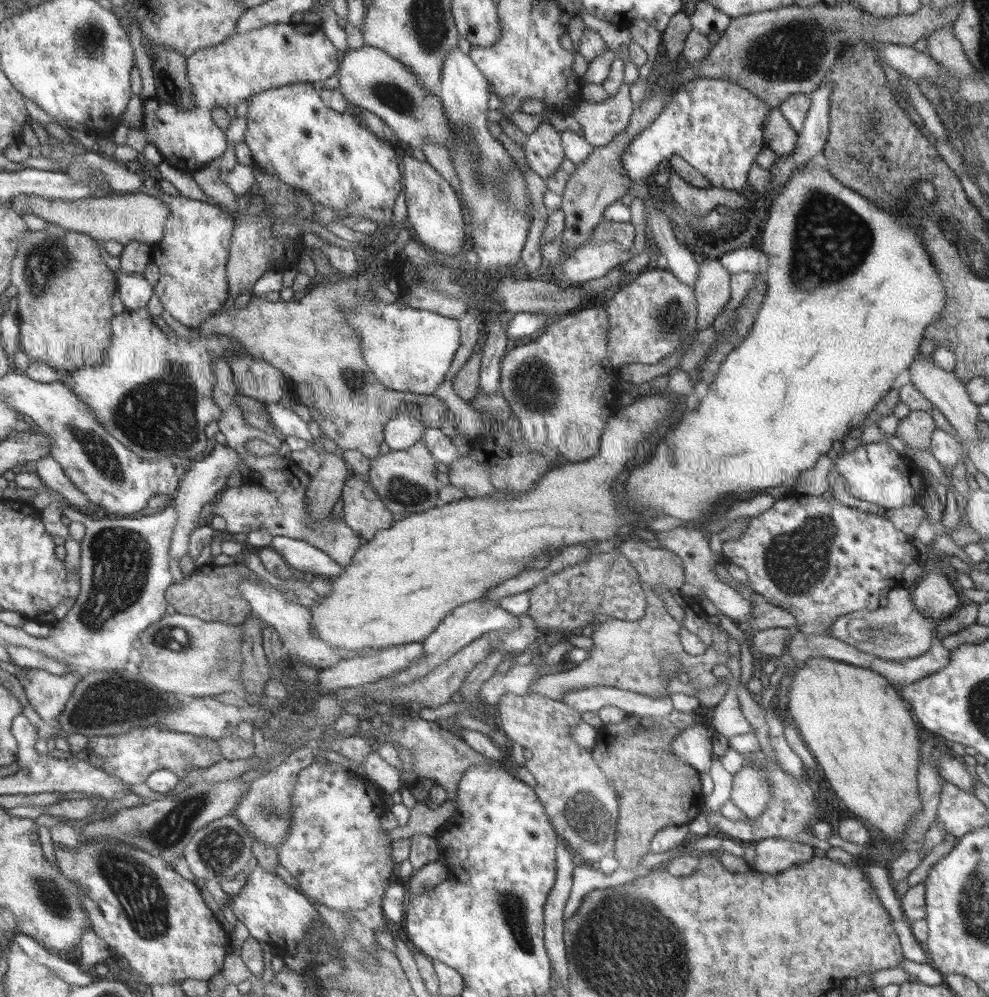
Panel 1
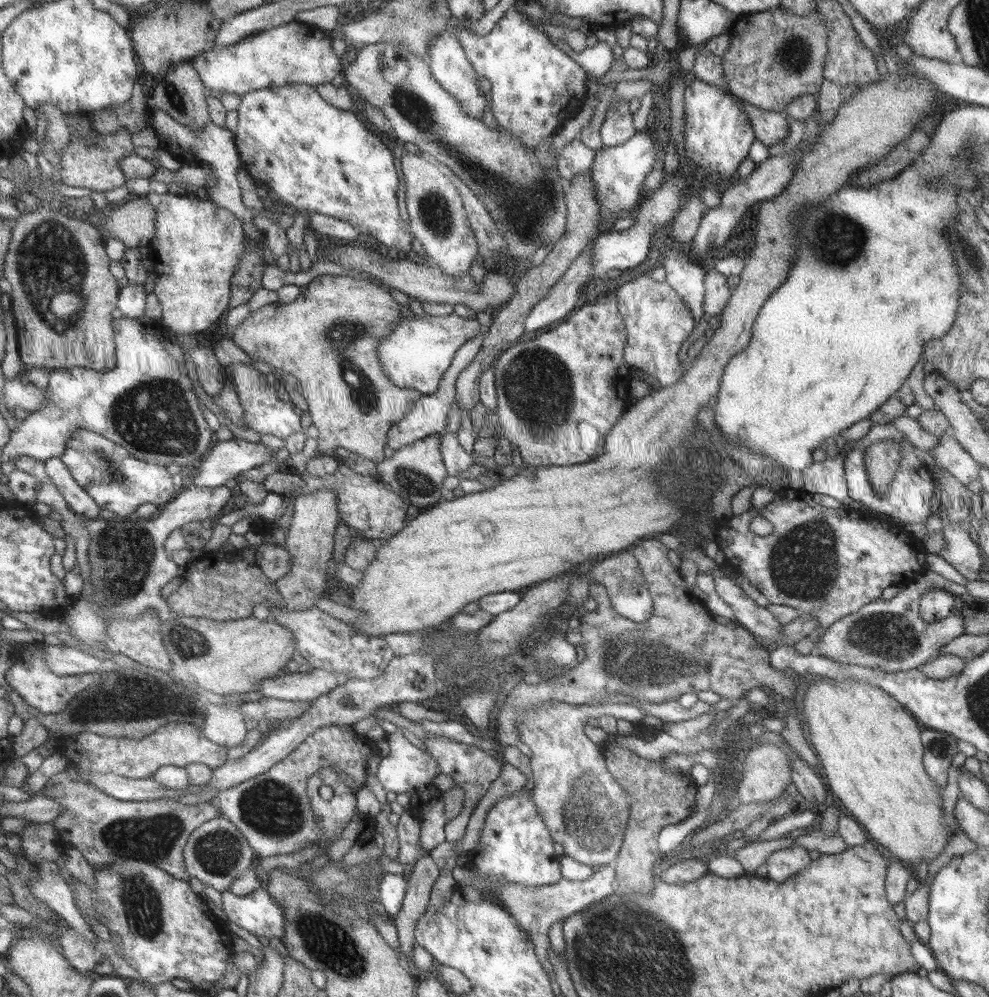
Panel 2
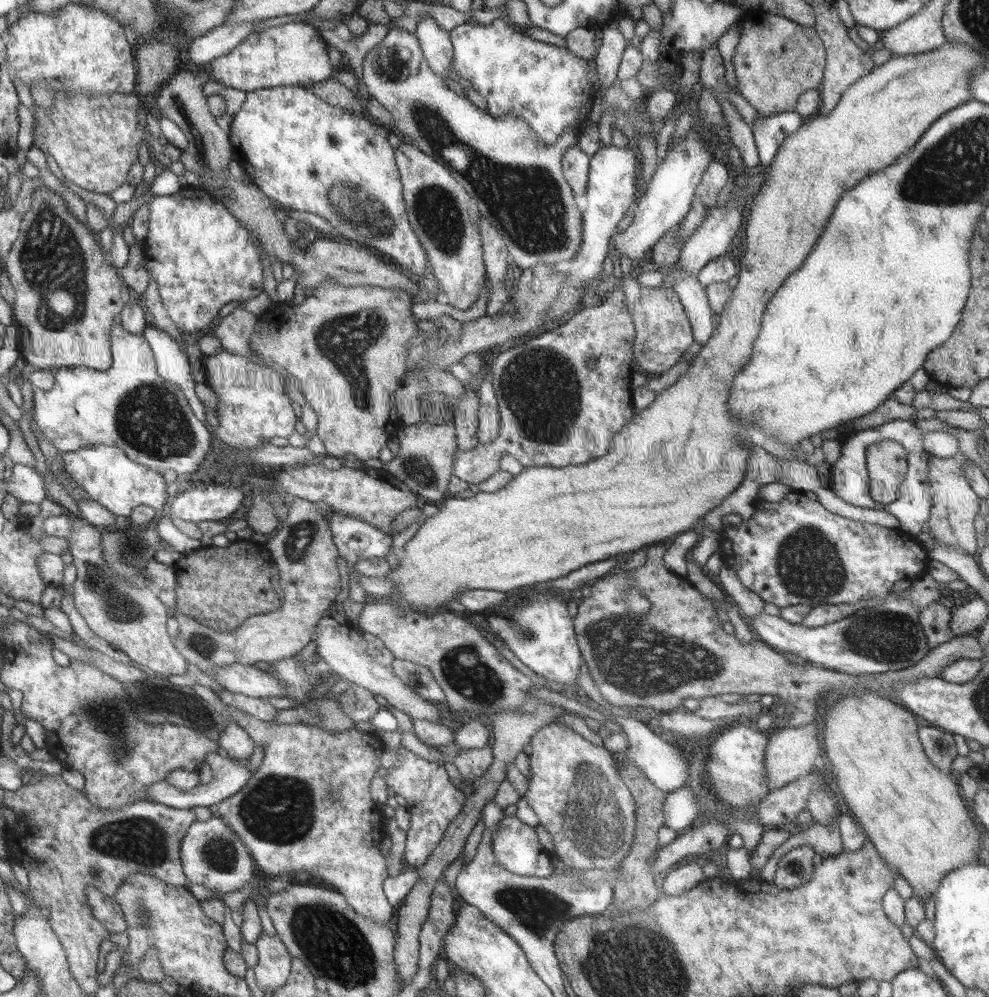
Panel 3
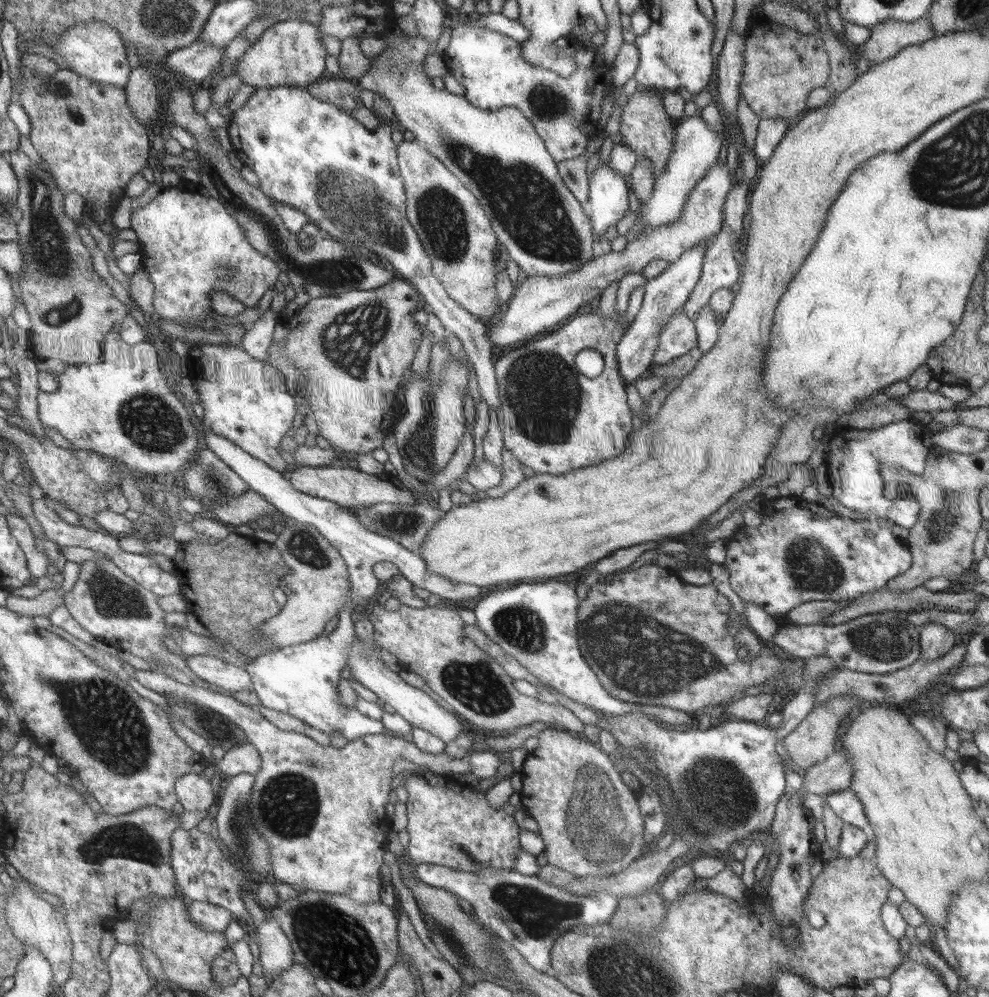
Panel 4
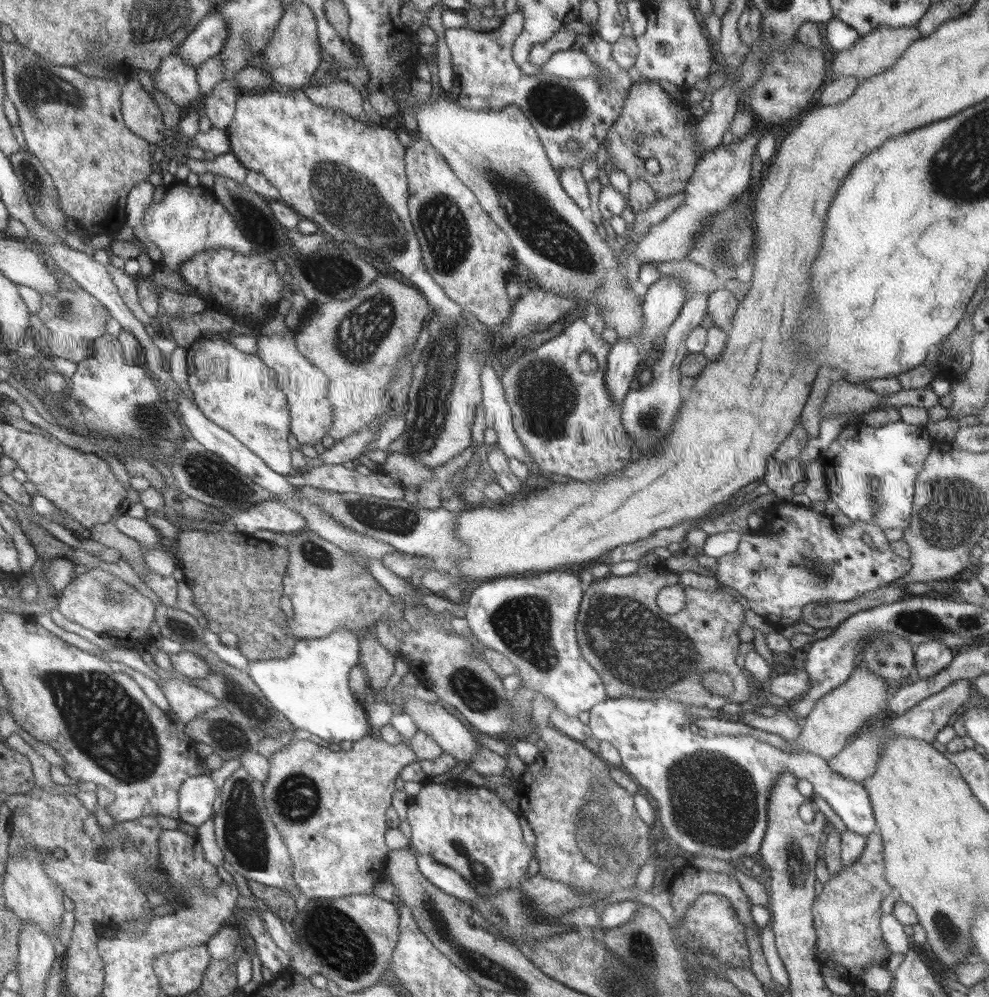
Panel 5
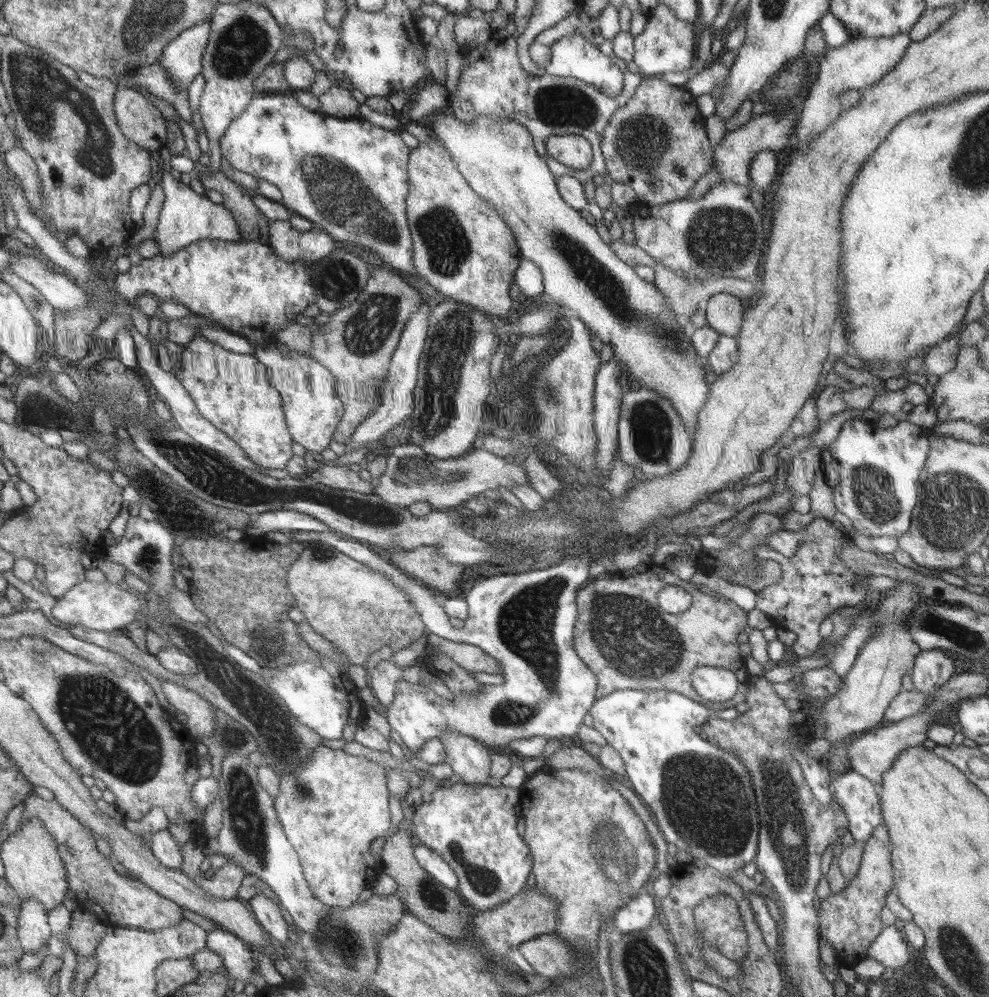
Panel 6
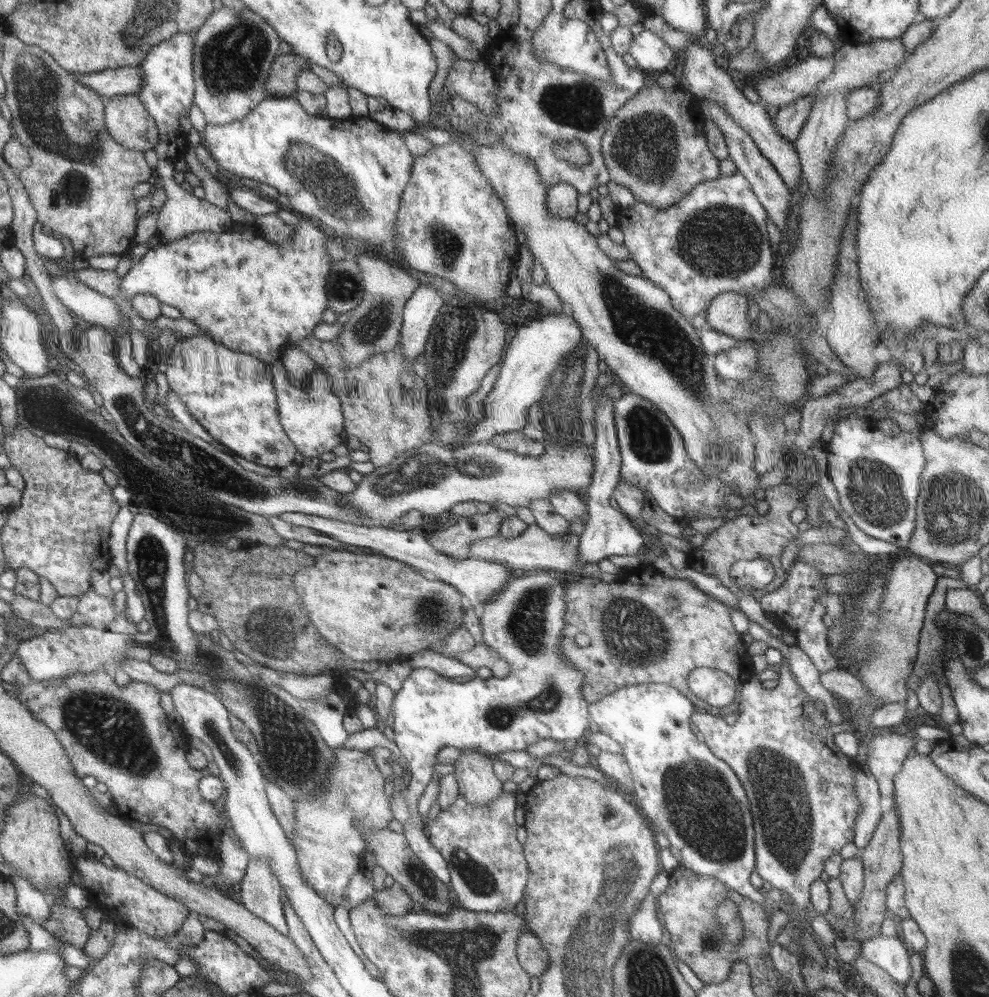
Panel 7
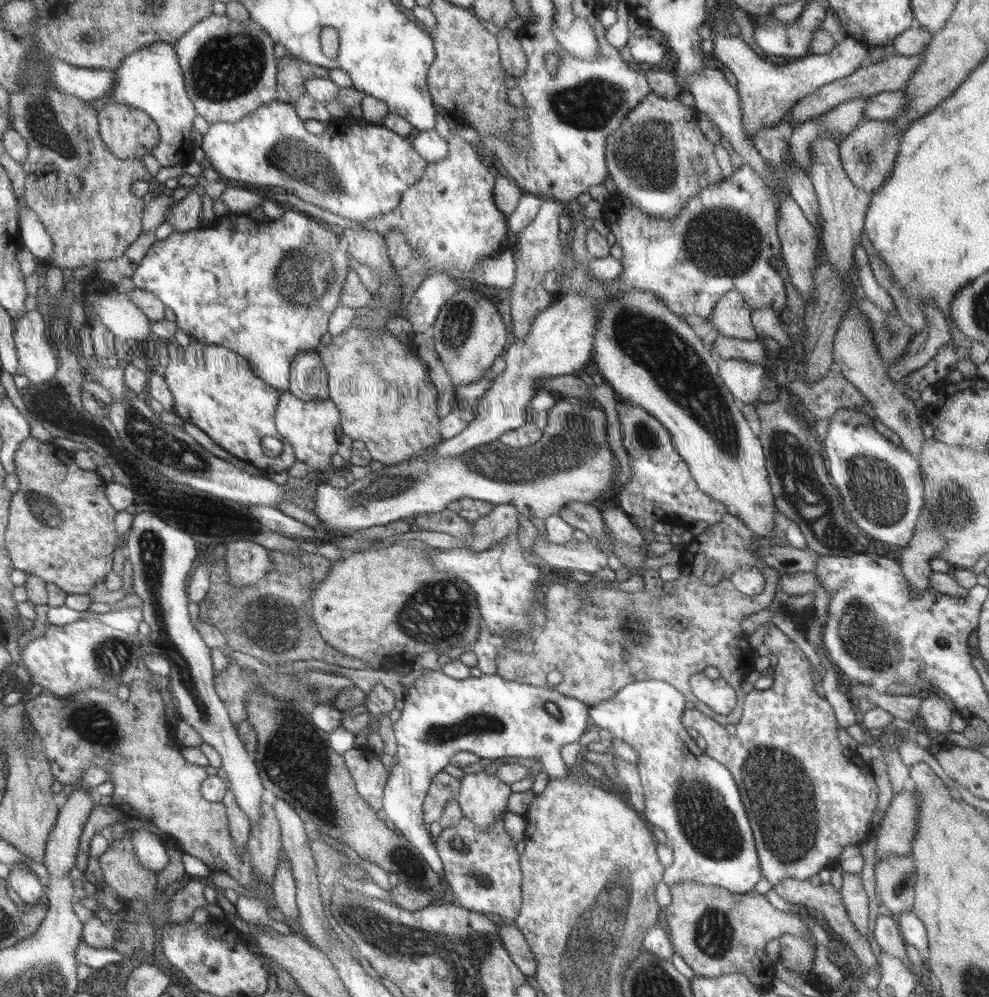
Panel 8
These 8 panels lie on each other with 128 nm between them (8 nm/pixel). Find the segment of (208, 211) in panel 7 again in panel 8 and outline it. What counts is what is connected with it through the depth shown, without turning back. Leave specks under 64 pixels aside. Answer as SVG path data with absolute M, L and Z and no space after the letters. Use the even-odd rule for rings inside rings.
M188 193L186 197L173 201L168 209L166 222L174 226L174 231L184 232L194 230L200 227L200 218L202 218L202 200L198 193Z

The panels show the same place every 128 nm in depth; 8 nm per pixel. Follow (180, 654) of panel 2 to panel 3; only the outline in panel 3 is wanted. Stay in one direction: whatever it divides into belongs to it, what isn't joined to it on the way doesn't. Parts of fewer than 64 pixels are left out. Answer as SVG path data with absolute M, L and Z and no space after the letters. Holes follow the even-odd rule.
M302 498L289 499L288 518L282 521L277 530L264 544L279 570L279 584L283 590L285 599L280 608L272 612L250 616L244 620L234 632L216 632L208 625L202 624L194 617L186 616L178 609L174 613L179 622L179 634L172 636L172 642L181 652L181 655L189 662L195 664L200 670L207 673L215 680L213 670L216 667L230 666L238 663L256 667L257 662L268 662L287 659L297 656L301 650L312 642L312 634L317 630L319 620L326 614L326 610L332 606L334 596L338 596L340 590L340 572L338 572L338 550L334 544L332 533L329 529L329 520L326 519L326 510L318 507L318 504L303 500Z

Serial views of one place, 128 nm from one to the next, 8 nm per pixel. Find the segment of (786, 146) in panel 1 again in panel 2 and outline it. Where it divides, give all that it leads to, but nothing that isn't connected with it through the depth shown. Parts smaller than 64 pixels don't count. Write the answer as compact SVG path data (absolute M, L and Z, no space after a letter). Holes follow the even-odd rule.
M742 101L744 112L749 116L756 140L763 142L766 146L783 143L789 133L788 121L785 113L762 110L754 105Z

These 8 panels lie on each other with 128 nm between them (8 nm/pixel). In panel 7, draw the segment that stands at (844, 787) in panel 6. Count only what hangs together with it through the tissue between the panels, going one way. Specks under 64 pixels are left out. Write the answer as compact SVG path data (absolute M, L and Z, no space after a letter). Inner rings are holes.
M865 766L859 772L855 772L855 791L861 802L861 814L858 816L856 835L852 842L862 850L870 843L878 821L884 813L880 807L882 794L879 782Z

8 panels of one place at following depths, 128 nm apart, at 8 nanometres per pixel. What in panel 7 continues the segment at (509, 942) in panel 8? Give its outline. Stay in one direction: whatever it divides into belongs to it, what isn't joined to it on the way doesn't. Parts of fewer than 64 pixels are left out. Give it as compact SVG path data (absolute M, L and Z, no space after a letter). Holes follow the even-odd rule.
M528 930L518 935L517 956L530 977L540 978L549 966L549 952L546 952L542 941Z

